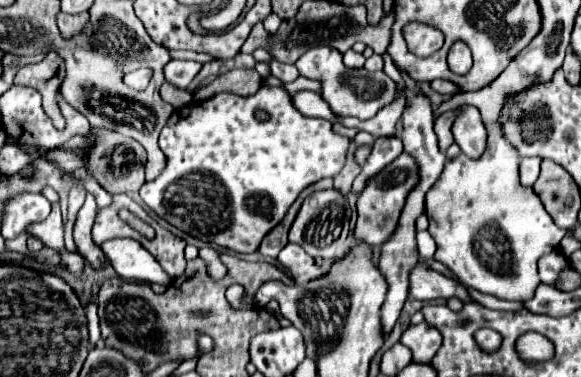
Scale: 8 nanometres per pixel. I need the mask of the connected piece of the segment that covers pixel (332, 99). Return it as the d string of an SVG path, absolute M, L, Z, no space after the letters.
M319 46L307 50L297 60L297 70L301 76L321 82L321 98L329 104L335 114L341 116L357 116L357 118L373 118L385 104L393 100L393 80L385 72L367 72L365 68L347 68L343 64L343 54L331 46Z

